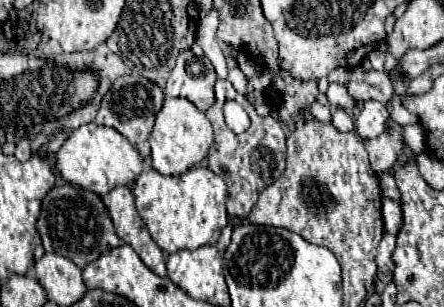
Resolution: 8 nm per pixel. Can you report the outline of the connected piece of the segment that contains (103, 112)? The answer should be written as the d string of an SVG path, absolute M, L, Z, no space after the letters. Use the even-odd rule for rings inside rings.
M124 75L124 77L118 77L108 89L108 93L102 97L102 103L96 115L96 125L114 127L116 131L120 131L146 159L150 155L148 139L154 127L156 113L162 109L162 103L164 103L164 91L154 81L142 75Z

